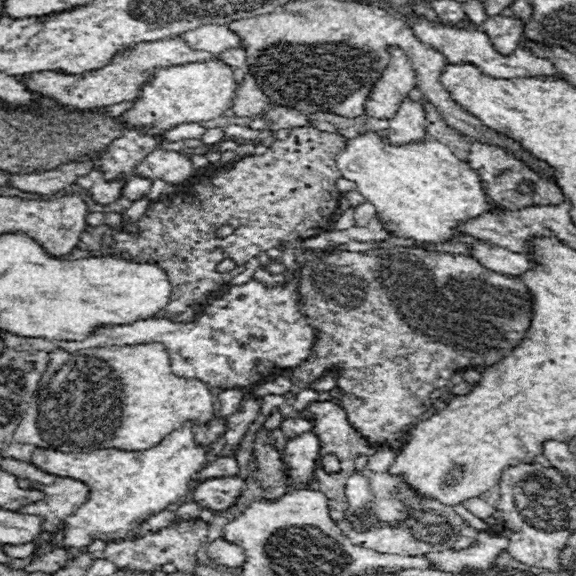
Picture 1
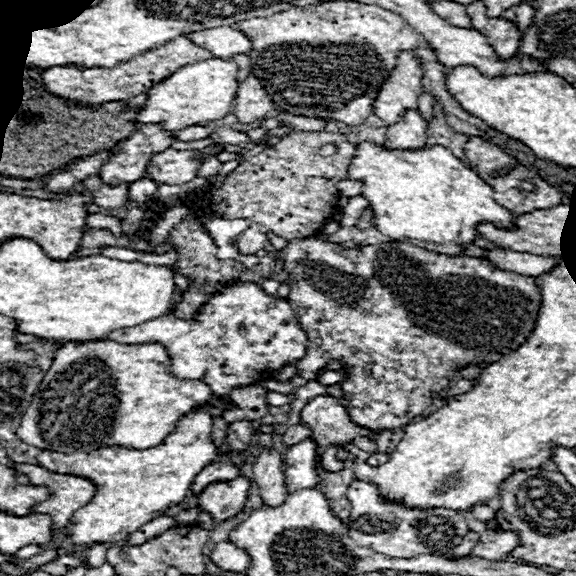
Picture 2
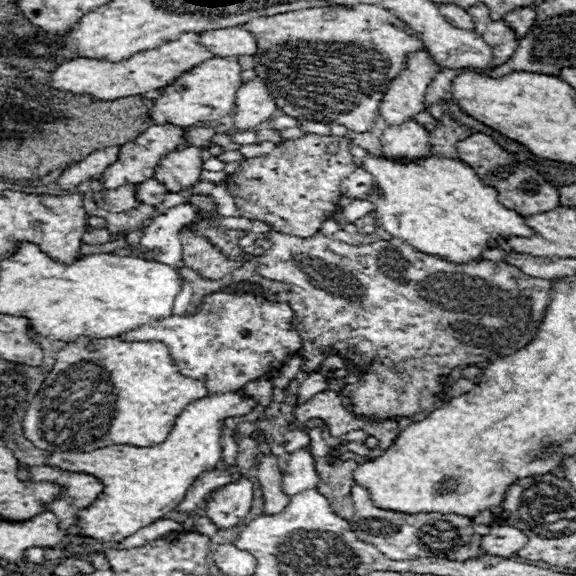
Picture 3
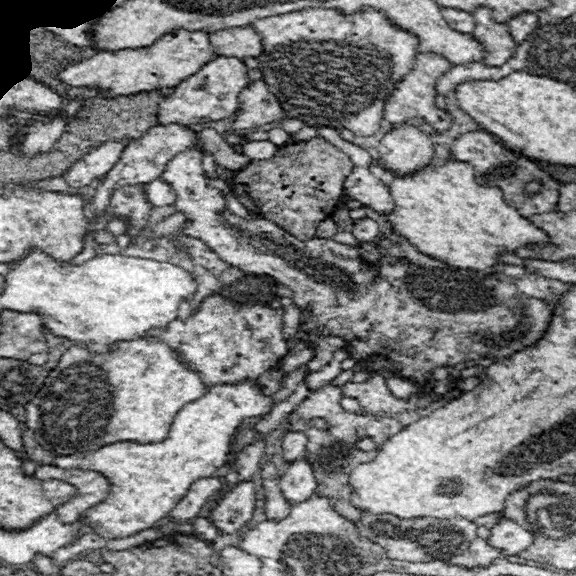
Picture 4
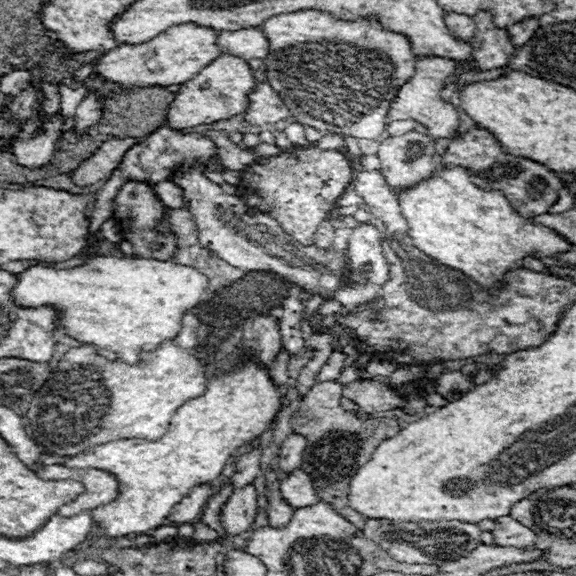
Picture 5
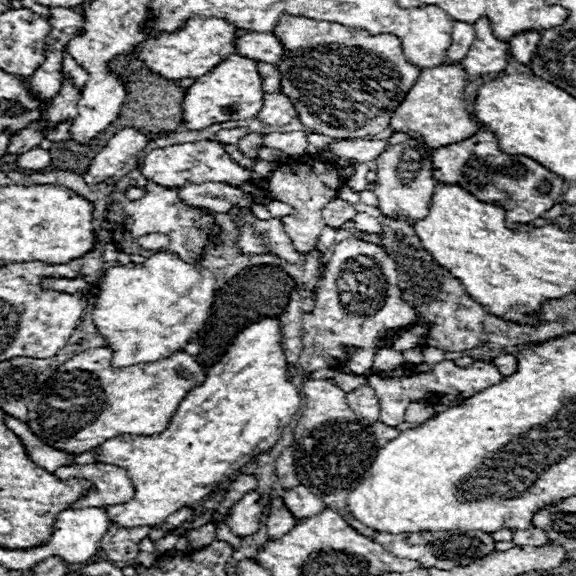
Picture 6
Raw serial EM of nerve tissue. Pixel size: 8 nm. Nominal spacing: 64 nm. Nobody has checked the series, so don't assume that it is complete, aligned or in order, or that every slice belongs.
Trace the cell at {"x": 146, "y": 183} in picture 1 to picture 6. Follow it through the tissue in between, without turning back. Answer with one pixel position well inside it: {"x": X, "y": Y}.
{"x": 218, "y": 197}

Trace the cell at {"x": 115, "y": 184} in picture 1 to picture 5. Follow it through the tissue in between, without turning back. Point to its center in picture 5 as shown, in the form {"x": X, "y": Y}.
{"x": 135, "y": 201}

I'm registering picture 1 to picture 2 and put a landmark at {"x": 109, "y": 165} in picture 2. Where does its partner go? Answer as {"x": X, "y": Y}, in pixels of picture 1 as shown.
{"x": 109, "y": 165}

